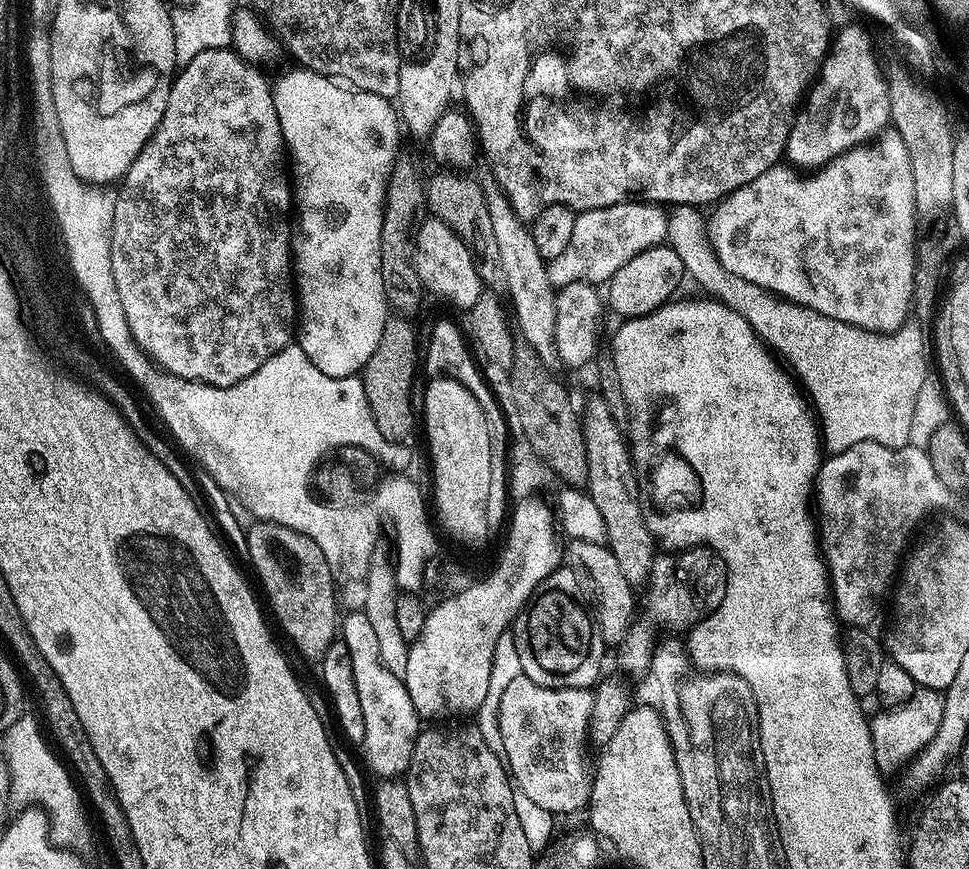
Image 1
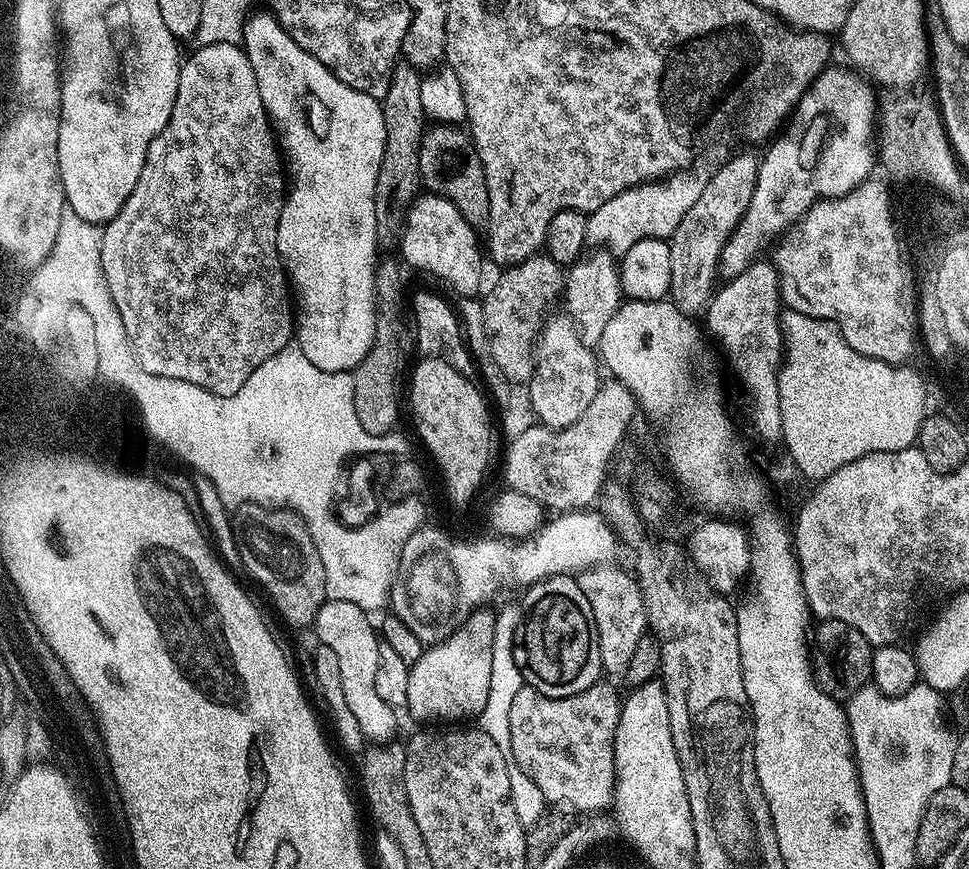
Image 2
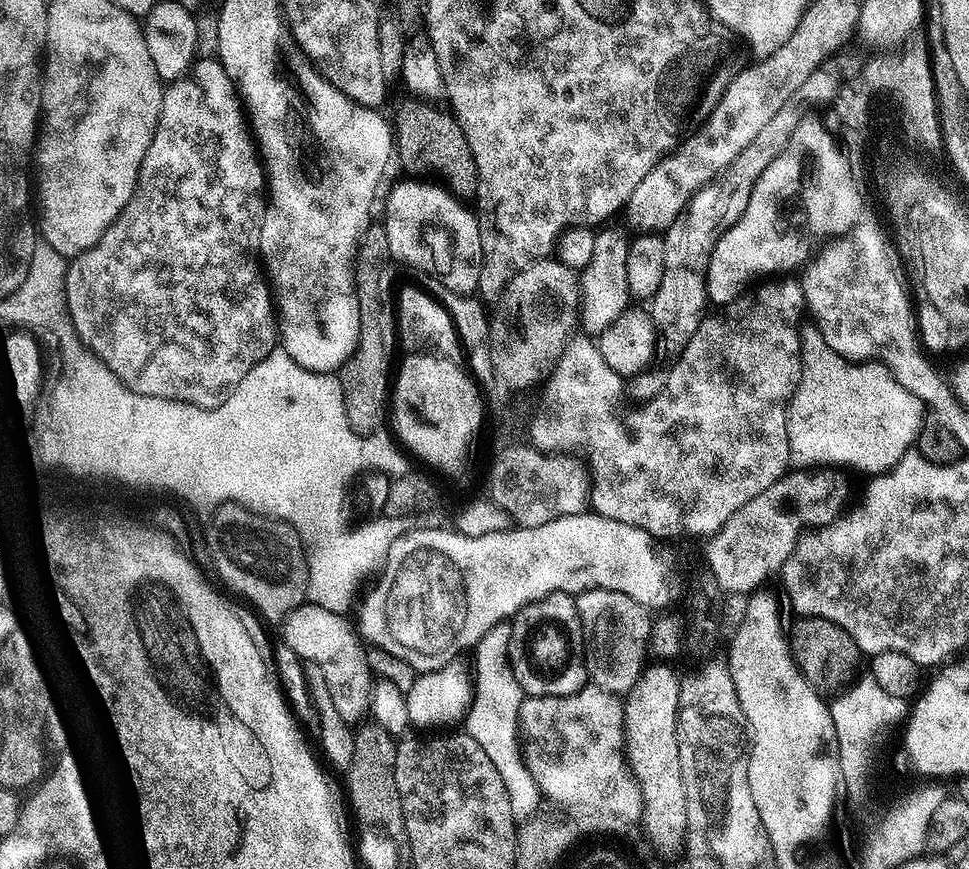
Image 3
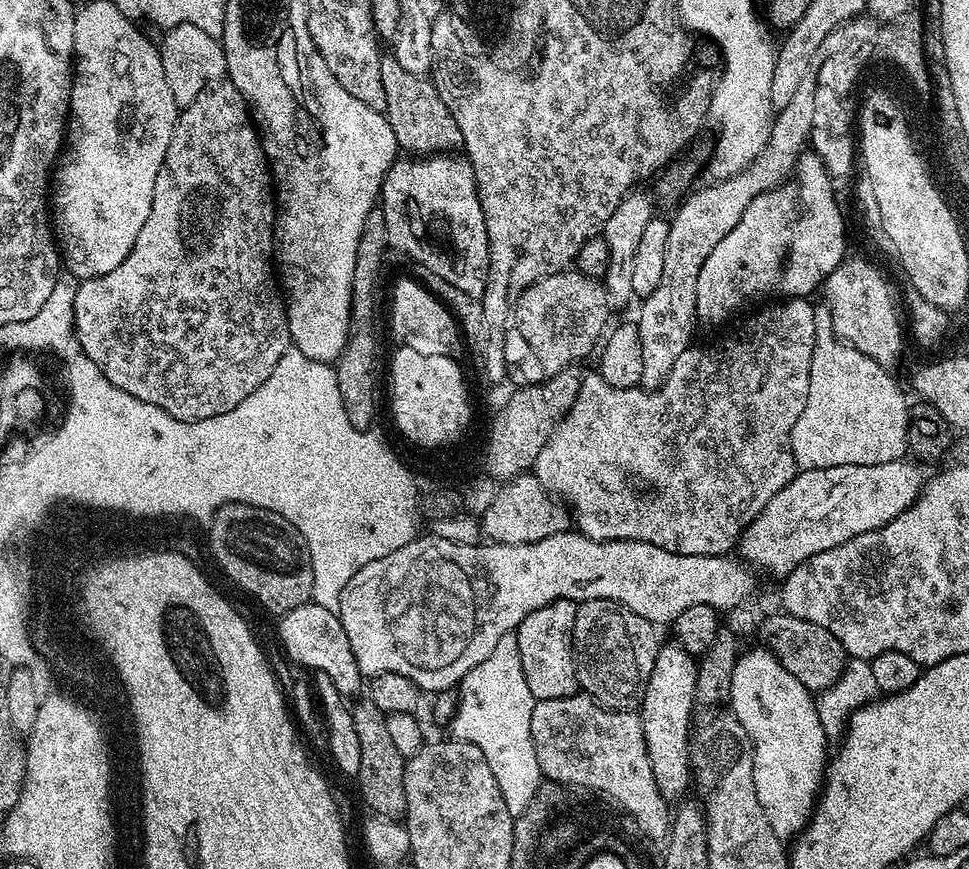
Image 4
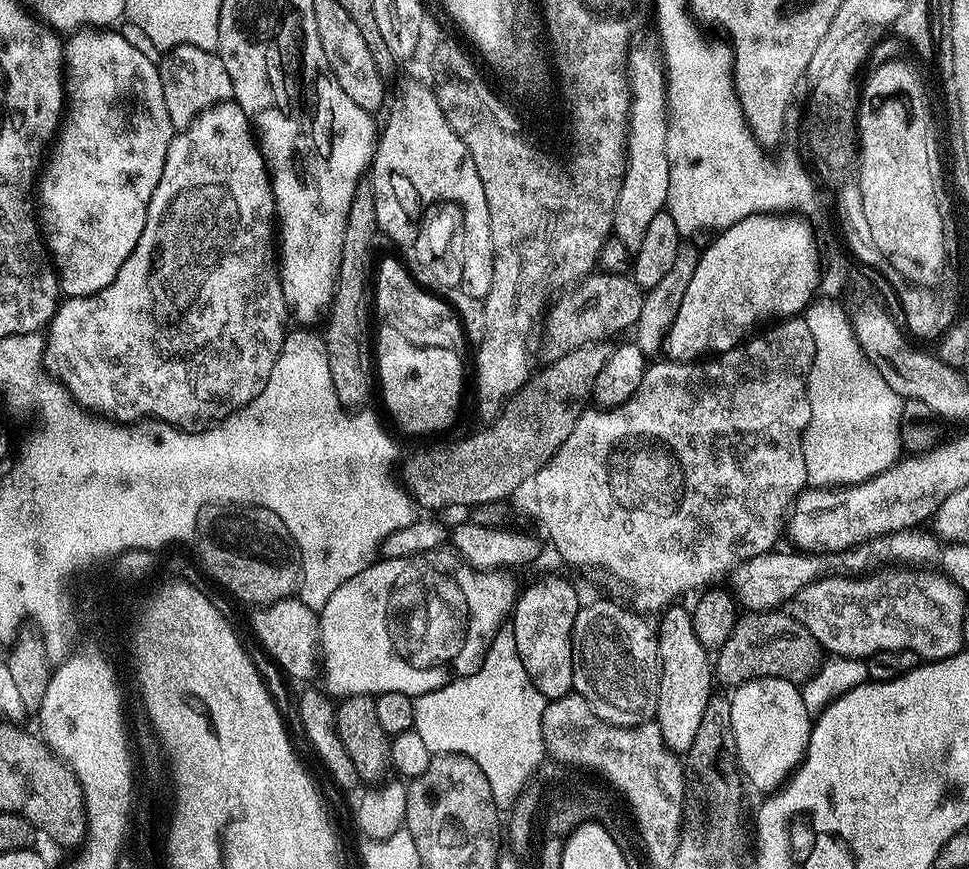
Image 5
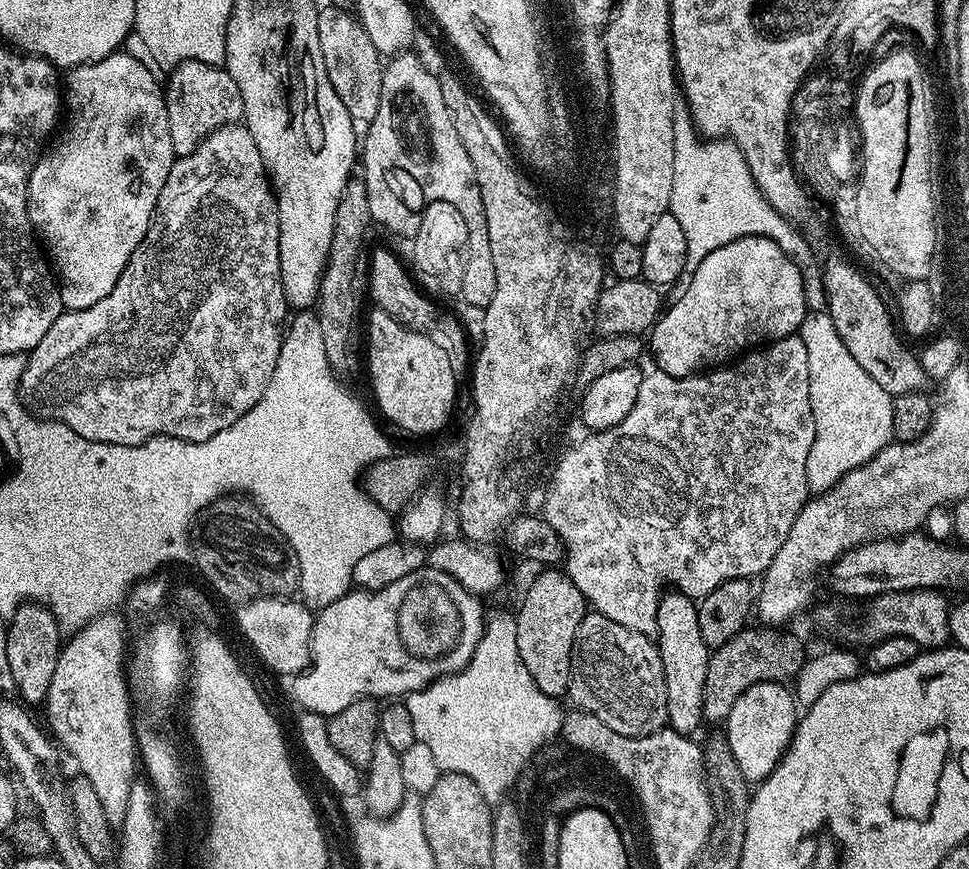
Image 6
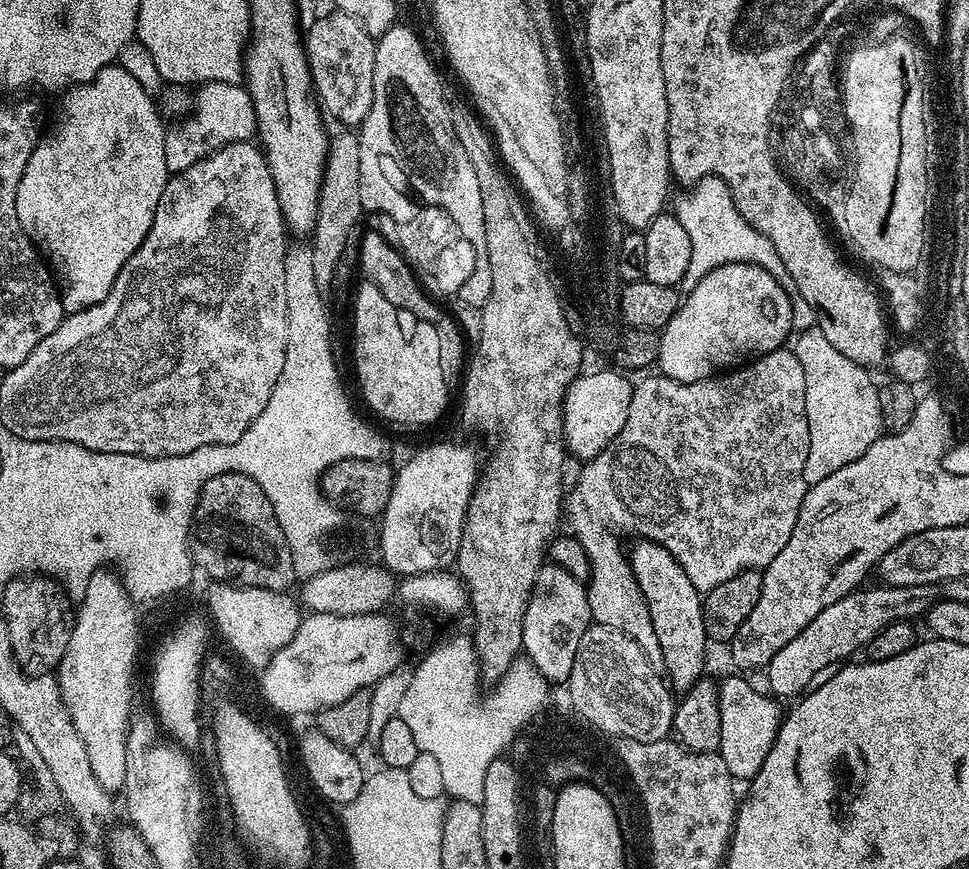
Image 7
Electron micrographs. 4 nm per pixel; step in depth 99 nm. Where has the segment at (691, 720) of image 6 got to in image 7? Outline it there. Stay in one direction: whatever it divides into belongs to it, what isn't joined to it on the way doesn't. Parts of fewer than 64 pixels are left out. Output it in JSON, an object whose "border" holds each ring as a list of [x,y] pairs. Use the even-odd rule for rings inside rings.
{"border":[[[643,538],[637,539],[635,543],[632,552],[630,548],[630,563],[644,595],[650,622],[654,622],[658,646],[662,646],[662,672],[667,683],[677,693],[683,694],[705,675],[704,651],[710,647],[710,641],[704,625],[702,594],[694,586],[694,582],[686,578],[686,570],[682,570],[682,566],[670,554],[670,550]]]}

